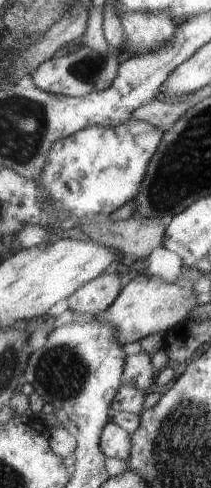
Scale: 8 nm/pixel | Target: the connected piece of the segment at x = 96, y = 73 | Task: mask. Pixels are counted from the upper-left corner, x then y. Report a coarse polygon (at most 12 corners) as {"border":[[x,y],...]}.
{"border":[[80,45],[31,76],[44,91],[84,97],[108,89],[122,60]]}

